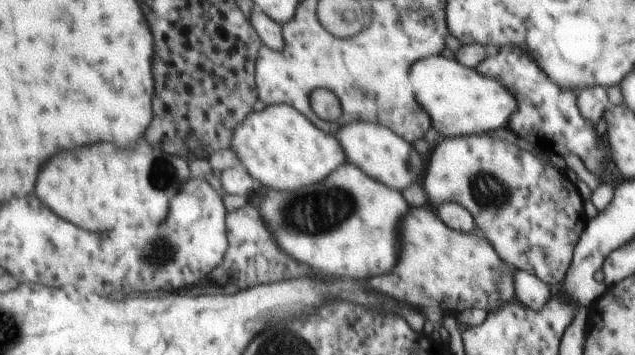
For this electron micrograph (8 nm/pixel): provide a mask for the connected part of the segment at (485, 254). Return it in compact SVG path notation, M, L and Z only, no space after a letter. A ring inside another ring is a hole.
M411 206L407 216L403 216L403 222L399 224L399 260L395 268L387 274L383 273L383 276L366 279L366 288L414 307L427 320L433 320L433 318L437 320L441 314L463 312L467 308L495 310L513 298L511 268L503 264L503 260L497 258L493 246L487 242L486 238L475 232L457 234L439 220L436 211L433 214L429 212L429 208L415 208L415 206Z

